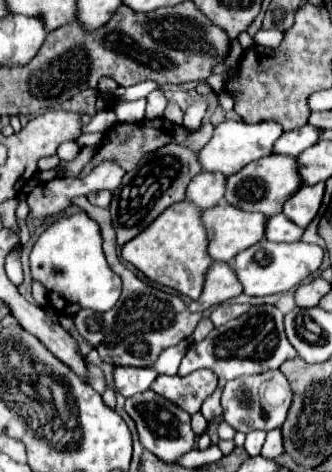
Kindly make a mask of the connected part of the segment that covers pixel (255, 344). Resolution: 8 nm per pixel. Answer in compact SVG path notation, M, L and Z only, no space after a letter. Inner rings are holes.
M272 304L252 306L246 314L214 328L202 342L198 342L198 344L194 342L188 346L188 352L182 358L178 374L190 374L198 368L210 368L218 376L218 386L216 386L214 394L204 400L202 410L200 410L206 420L214 420L216 416L222 414L220 394L228 380L234 380L234 378L246 376L246 374L262 374L266 370L280 368L280 364L284 360L298 356L294 352L294 348L290 348L290 342L286 340L286 334L284 334L282 318L278 318L278 316L284 316L284 314ZM266 316L272 316L272 318L266 318Z

